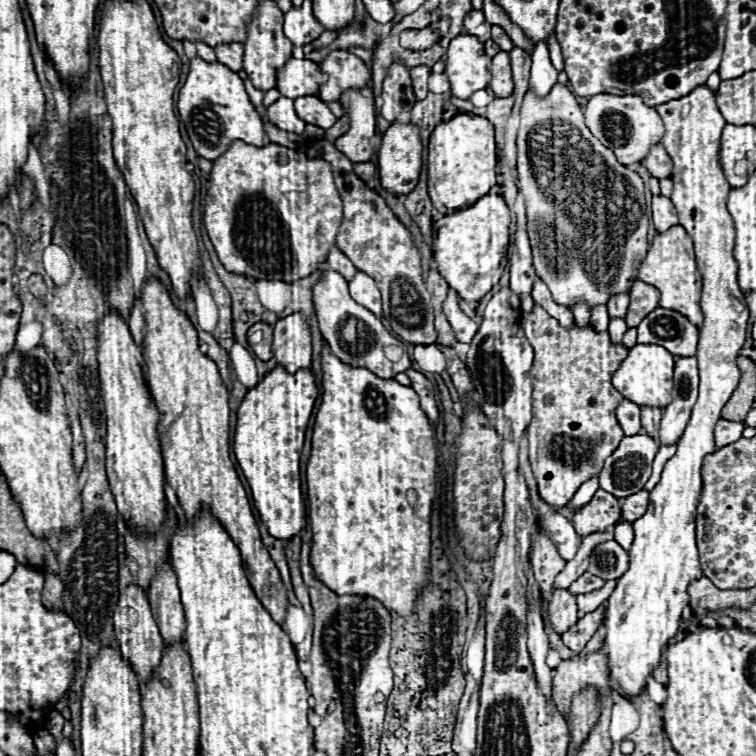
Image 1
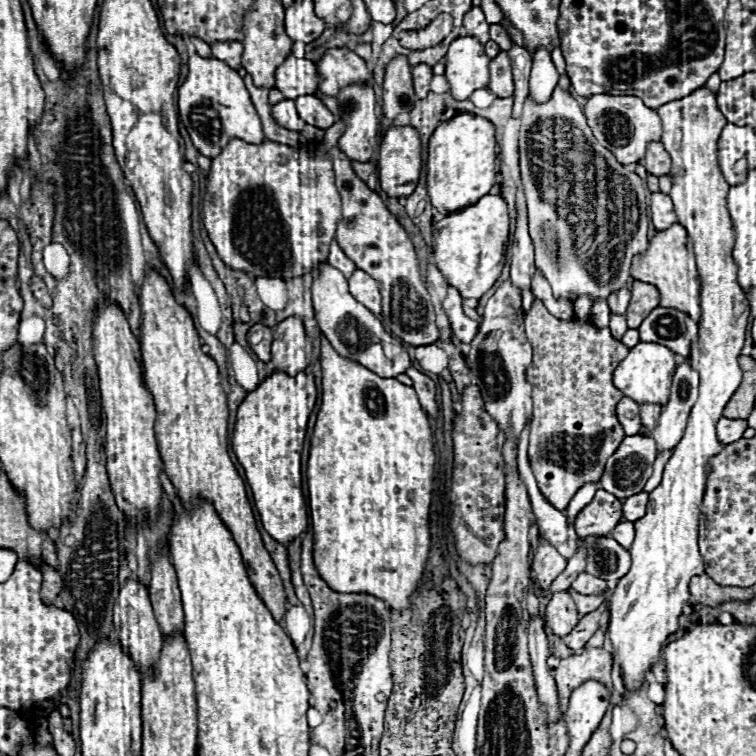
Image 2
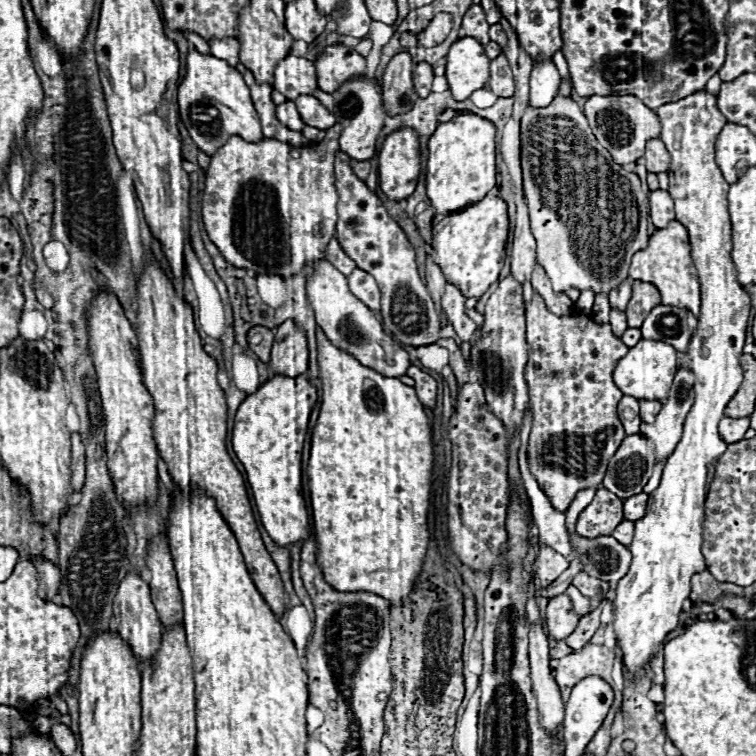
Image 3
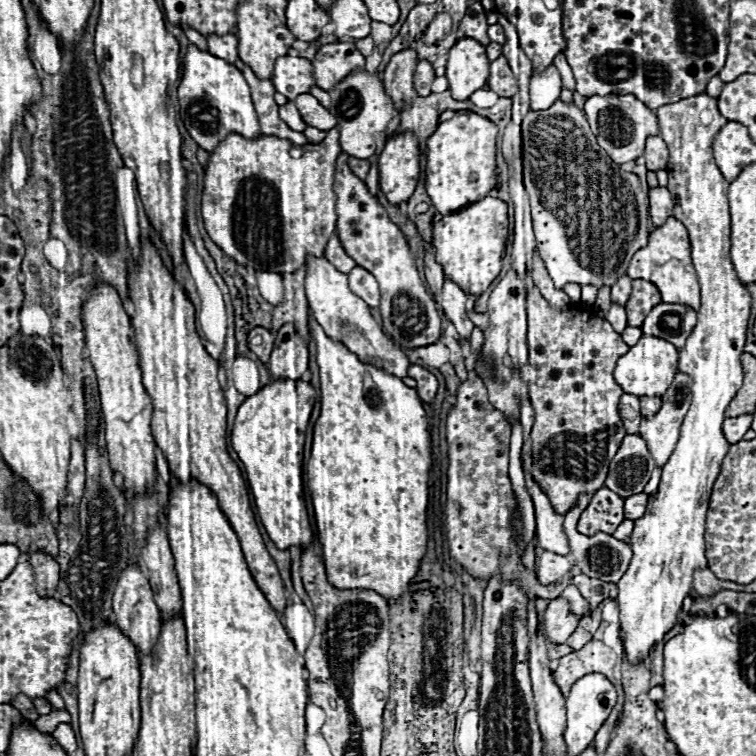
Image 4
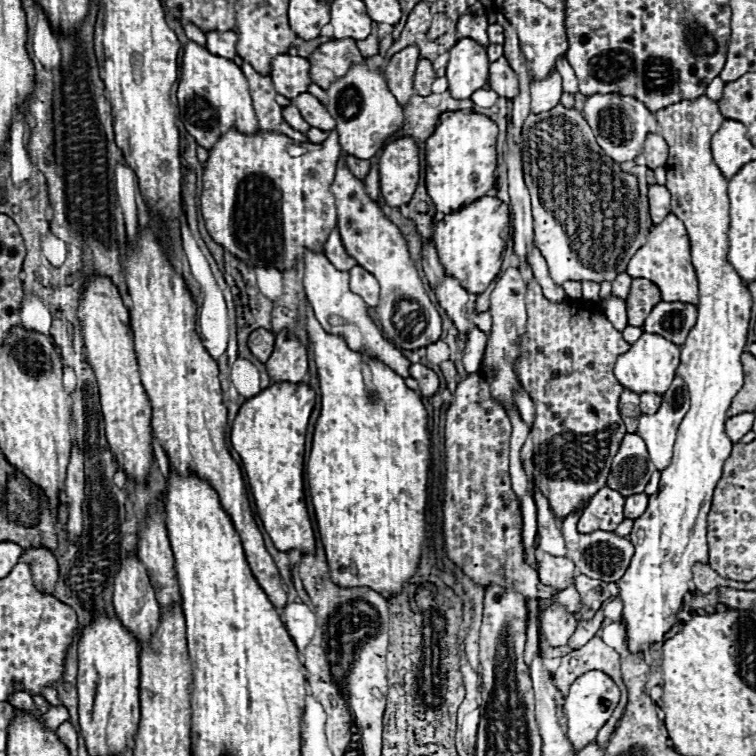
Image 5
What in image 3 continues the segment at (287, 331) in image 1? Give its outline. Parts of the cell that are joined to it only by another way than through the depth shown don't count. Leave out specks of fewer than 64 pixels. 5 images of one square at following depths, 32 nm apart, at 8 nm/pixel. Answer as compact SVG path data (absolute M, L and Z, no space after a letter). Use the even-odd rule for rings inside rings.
M286 320L276 328L272 344L272 372L296 378L308 368L308 340L296 320Z

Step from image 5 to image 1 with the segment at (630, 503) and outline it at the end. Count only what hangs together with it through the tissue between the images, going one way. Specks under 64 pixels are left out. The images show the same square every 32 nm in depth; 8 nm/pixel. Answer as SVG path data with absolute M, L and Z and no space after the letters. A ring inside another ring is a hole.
M642 490L642 492L636 492L634 496L628 496L622 504L622 518L626 522L634 522L638 520L640 516L644 516L646 512L646 506L648 506L648 492Z

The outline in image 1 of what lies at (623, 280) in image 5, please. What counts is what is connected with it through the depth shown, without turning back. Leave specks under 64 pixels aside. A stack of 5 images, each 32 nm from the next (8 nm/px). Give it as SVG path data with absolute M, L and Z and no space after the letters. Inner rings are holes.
M618 294L608 300L608 316L610 318L624 318L628 312L628 294Z

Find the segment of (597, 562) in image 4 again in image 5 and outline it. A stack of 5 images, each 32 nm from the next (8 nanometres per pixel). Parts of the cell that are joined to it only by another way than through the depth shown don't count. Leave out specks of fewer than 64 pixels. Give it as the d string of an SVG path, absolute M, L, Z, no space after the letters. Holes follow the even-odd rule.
M564 520L564 522L566 524L562 526L562 532L566 538L566 548L568 548L566 558L570 558L576 564L576 568L590 578L596 578L602 582L618 582L624 576L630 564L630 558L634 554L634 546L630 544L630 540L620 538L614 532L604 532L604 530L598 530L592 534L580 534L574 522L572 524L568 524L570 520Z

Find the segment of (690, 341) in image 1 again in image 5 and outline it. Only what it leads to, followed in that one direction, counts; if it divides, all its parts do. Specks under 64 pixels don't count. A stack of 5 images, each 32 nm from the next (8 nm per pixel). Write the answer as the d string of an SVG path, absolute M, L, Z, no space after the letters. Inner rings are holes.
M660 302L646 318L642 330L666 336L666 340L674 340L674 344L682 346L694 324L696 324L696 308L692 304Z

